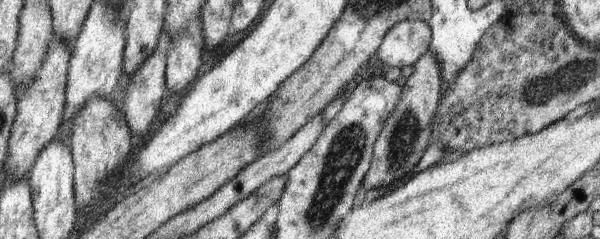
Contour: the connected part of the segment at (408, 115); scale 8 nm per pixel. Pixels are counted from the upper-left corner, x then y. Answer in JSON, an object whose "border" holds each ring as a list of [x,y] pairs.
{"border":[[[427,52],[422,57],[419,57],[419,60],[416,60],[412,64],[412,73],[409,77],[406,78],[405,84],[400,90],[400,99],[398,102],[398,106],[395,107],[395,110],[387,117],[387,120],[383,123],[381,132],[377,135],[376,141],[374,142],[374,145],[372,146],[372,159],[370,160],[370,165],[368,166],[367,172],[366,172],[366,178],[363,179],[363,190],[371,191],[372,189],[381,189],[382,187],[387,190],[388,187],[393,187],[395,184],[397,184],[397,181],[403,178],[410,170],[419,162],[420,156],[422,155],[422,152],[425,150],[425,147],[428,145],[428,138],[430,137],[430,125],[432,124],[432,120],[436,111],[436,106],[438,105],[438,102],[440,101],[440,76],[439,76],[439,69],[438,64],[435,62],[434,57],[431,53]]]}

